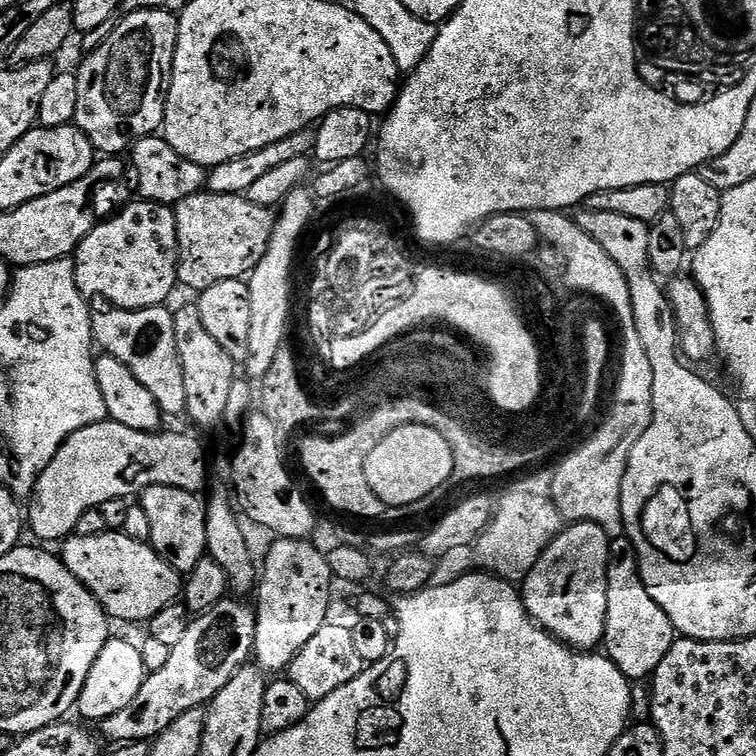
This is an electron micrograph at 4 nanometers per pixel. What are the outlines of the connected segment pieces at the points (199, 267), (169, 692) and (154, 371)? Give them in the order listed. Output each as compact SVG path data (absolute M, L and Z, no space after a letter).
M207 190L182 198L174 206L178 226L176 279L193 294L227 280L244 280L262 262L270 246L277 213L266 206L254 206L247 195L214 194Z
M226 598L208 612L199 613L189 623L178 646L170 650L166 666L145 675L142 690L138 690L134 702L130 702L126 710L118 710L118 714L110 714L110 718L99 721L99 735L105 741L108 739L112 746L143 740L151 742L168 729L174 718L186 714L186 710L211 704L218 690L222 690L222 686L226 686L253 655L256 610L251 603L244 603L248 602Z
M104 306L101 312L92 312L92 338L97 345L100 344L107 355L118 358L154 394L154 402L158 402L161 413L165 417L181 416L186 412L186 382L182 378L182 362L178 358L178 346L174 342L174 315L167 312L167 307L159 308L114 308Z

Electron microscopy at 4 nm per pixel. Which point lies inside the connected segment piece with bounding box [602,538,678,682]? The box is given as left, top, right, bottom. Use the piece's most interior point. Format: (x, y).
(638, 635)

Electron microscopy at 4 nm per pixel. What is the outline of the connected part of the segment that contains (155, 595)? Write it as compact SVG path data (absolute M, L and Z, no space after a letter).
M109 530L94 534L94 538L71 535L63 541L64 565L90 590L97 602L113 621L125 620L128 624L140 624L152 620L154 614L177 603L182 596L182 576L152 548L130 538L122 530Z

